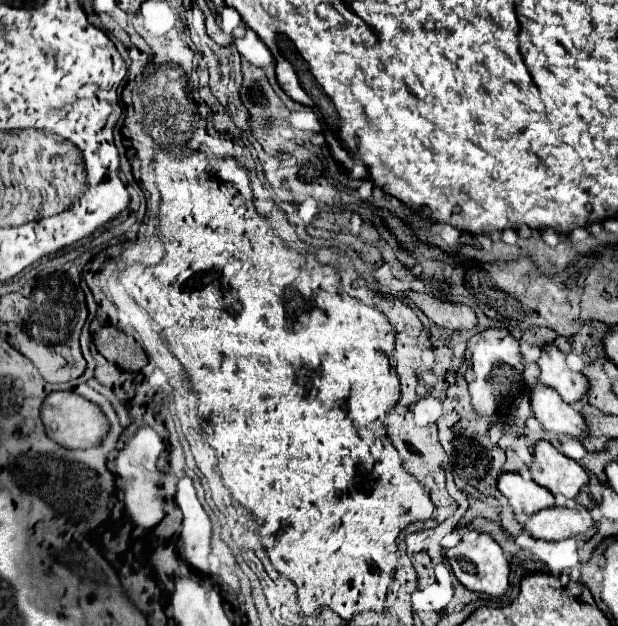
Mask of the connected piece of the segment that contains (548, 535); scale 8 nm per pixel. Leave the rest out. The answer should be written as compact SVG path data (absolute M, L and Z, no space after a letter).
M573 506L573 508L545 508L543 512L535 512L535 516L529 516L523 528L539 540L555 542L569 538L573 534L587 534L591 536L595 532L591 524L591 514L583 506Z

